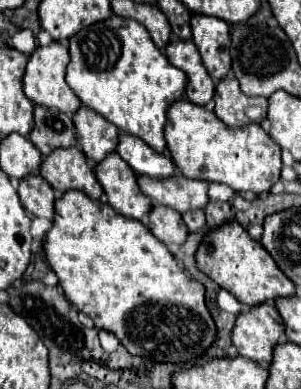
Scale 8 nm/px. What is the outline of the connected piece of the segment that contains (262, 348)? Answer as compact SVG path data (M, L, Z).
M262 302L236 316L232 328L232 344L240 356L268 368L272 348L284 334L284 324L274 308L274 302Z

